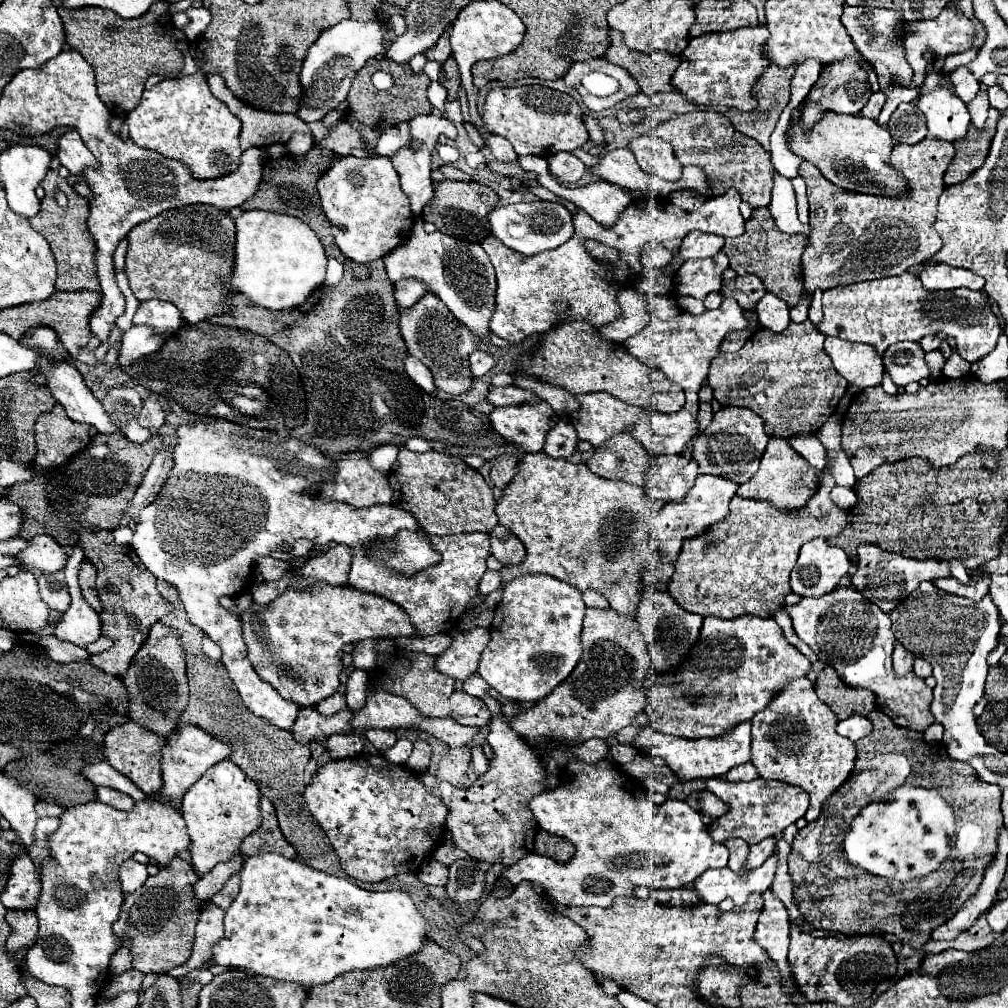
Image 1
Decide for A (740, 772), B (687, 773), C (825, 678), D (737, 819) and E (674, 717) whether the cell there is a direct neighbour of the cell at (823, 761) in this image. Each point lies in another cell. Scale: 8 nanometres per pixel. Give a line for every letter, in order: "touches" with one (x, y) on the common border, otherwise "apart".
A: touches (755, 768)
B: touches (751, 740)
C: touches (824, 702)
D: touches (791, 784)
E: touches (777, 694)

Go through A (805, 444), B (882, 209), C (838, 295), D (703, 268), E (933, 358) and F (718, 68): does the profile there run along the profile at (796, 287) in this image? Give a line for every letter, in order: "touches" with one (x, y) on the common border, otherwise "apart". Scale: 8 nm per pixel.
A: apart
B: touches (802, 266)
C: apart
D: touches (727, 257)
E: apart
F: apart

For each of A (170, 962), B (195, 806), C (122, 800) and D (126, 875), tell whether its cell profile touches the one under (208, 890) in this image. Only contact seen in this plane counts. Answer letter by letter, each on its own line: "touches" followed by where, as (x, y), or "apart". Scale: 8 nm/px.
A: touches (194, 892)
B: touches (219, 862)
C: apart
D: apart

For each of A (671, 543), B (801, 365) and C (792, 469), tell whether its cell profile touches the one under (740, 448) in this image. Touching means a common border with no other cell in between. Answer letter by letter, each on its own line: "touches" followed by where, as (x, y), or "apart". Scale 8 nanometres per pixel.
A: touches (720, 476)
B: touches (754, 412)
C: touches (758, 465)

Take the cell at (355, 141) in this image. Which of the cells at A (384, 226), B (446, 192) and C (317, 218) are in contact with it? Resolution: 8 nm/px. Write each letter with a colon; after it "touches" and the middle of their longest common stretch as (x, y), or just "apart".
A: touches (342, 155)
B: apart
C: touches (325, 148)

